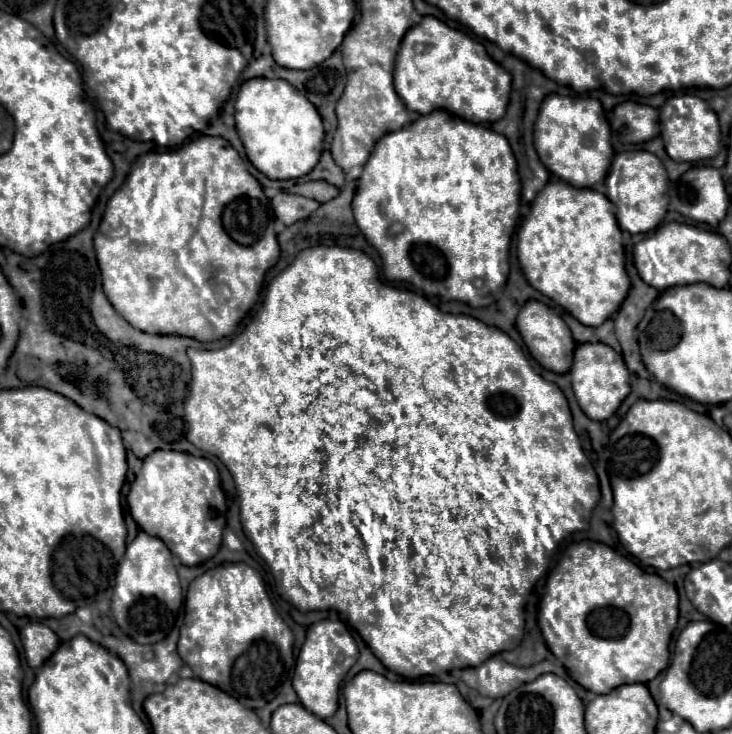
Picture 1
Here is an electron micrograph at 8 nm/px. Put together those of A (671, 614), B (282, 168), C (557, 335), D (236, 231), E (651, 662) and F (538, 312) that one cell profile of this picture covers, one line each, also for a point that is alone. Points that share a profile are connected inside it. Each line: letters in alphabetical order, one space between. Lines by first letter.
A E
B
C F
D

